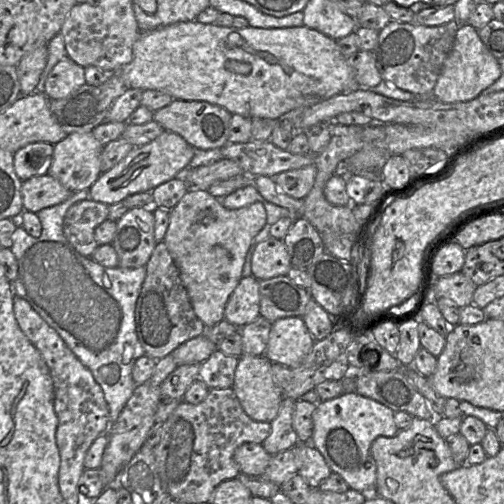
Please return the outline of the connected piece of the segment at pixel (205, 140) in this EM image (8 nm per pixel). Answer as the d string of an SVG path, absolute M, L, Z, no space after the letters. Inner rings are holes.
M174 99L170 105L154 112L154 121L165 131L178 134L195 149L202 150L220 149L228 143L231 118L232 114L225 108L206 101Z

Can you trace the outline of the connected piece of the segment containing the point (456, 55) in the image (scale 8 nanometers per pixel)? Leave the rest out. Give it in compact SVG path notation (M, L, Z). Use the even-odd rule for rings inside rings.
M464 23L456 32L453 46L443 63L441 72L432 91L432 98L443 103L467 102L477 98L501 76L499 60L481 41L478 30Z

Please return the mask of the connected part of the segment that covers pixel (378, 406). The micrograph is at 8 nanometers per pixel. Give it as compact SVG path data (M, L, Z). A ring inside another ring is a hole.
M343 392L337 398L317 404L310 444L322 454L332 472L345 479L349 488L373 494L377 473L371 445L379 436L394 437L398 434L394 414L393 410L371 398L357 392Z

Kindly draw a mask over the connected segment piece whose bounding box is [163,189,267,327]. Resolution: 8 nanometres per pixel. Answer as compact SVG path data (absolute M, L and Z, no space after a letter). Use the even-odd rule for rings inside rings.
M189 189L169 211L169 225L163 242L178 268L193 310L205 327L212 327L224 319L226 303L243 277L246 254L254 237L265 226L266 220L266 210L260 202L230 210L222 205L221 199L215 198L207 190L198 189Z

